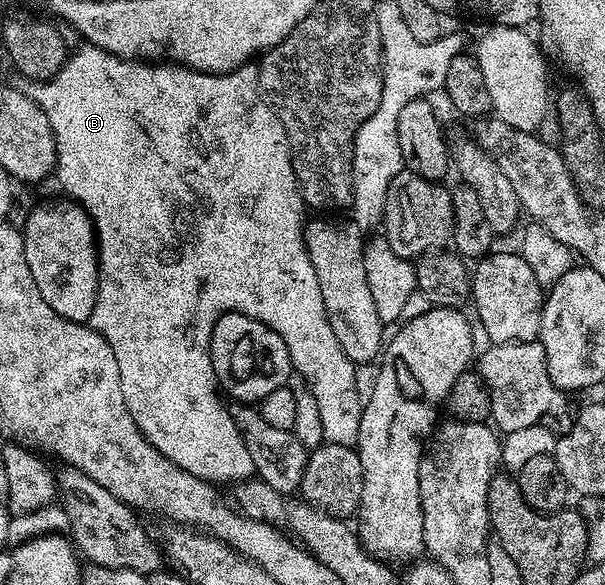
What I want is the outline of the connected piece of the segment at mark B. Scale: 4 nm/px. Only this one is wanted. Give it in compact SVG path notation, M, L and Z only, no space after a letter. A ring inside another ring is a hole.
M81 44L65 59L63 68L48 82L32 87L32 101L45 113L49 127L53 129L53 139L57 149L55 179L66 190L68 197L80 206L93 219L93 228L97 236L97 267L99 284L97 299L91 325L99 330L106 340L111 340L115 348L123 352L129 370L149 370L161 386L153 390L157 398L128 398L126 402L149 402L149 406L161 406L157 414L137 414L134 420L137 427L147 435L150 444L163 456L167 456L176 466L181 466L197 478L212 480L214 483L229 482L233 478L233 458L221 450L213 450L213 398L205 394L205 374L207 378L207 347L215 324L225 314L246 314L259 320L267 328L274 330L287 346L293 369L299 375L307 376L310 395L319 406L320 420L323 423L324 441L344 446L356 445L359 424L362 420L363 396L359 394L357 384L357 366L343 352L335 340L327 312L323 308L323 292L319 292L319 280L315 280L315 268L311 268L309 253L305 251L303 233L303 203L301 189L297 187L293 161L289 151L289 141L283 124L277 119L269 103L261 96L261 85L257 82L257 66L246 64L229 74L206 74L199 70L190 70L188 66L176 64L150 64L145 60L126 60L117 58L97 46ZM125 342L133 350L125 350Z

